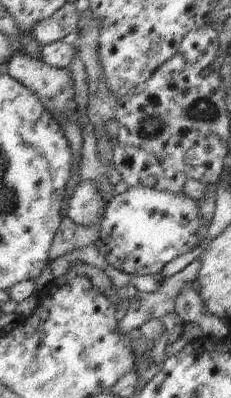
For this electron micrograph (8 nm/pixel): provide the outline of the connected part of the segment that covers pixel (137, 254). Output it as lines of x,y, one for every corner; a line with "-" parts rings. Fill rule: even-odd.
128,186
128,189
121,193
112,195
110,203
106,205
103,213
101,235
99,246
110,246
112,249
120,249
120,271
132,275
146,275
160,273
162,267
172,261
174,257
192,251
196,245
203,244
207,235
207,227
203,224
198,203
186,194
177,194
146,186

